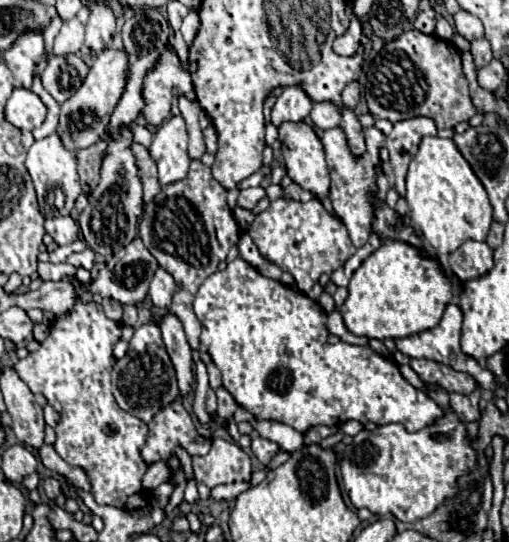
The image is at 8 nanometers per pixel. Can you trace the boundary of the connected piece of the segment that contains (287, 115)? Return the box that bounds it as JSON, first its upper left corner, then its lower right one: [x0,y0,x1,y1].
[271,86,313,126]

